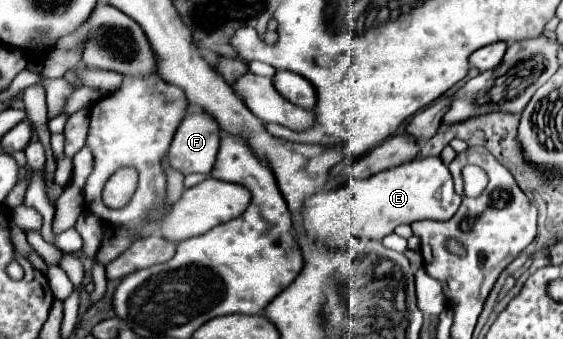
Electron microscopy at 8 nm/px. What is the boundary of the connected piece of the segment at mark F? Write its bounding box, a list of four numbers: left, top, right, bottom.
[168,112,218,174]

